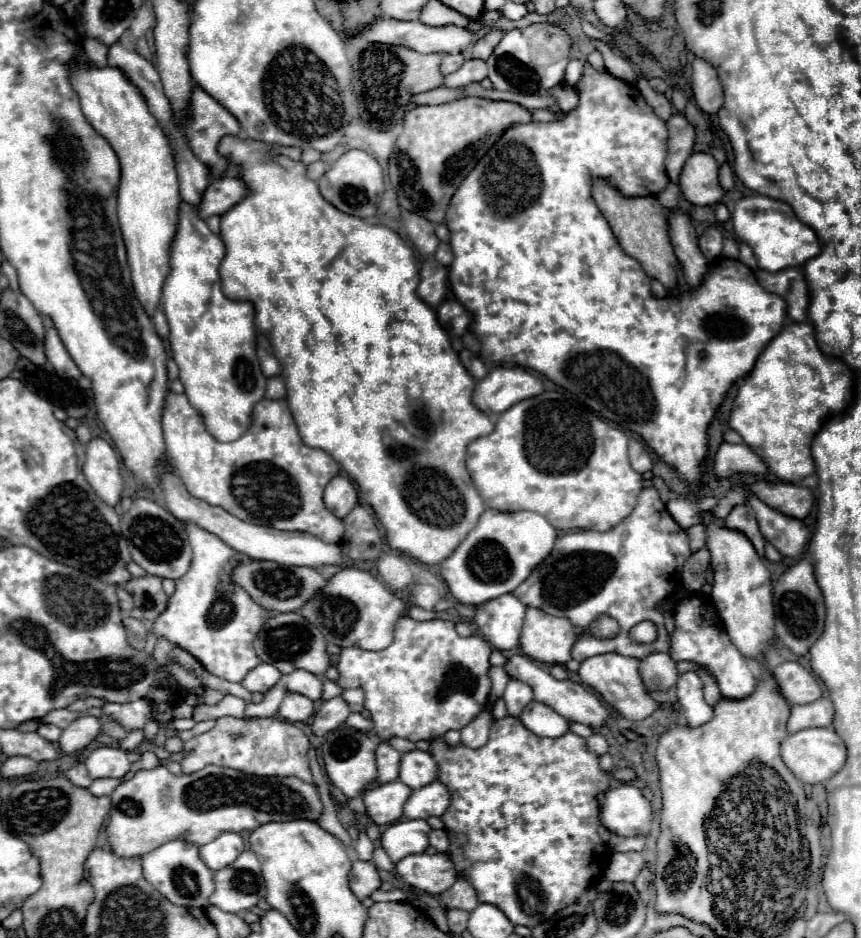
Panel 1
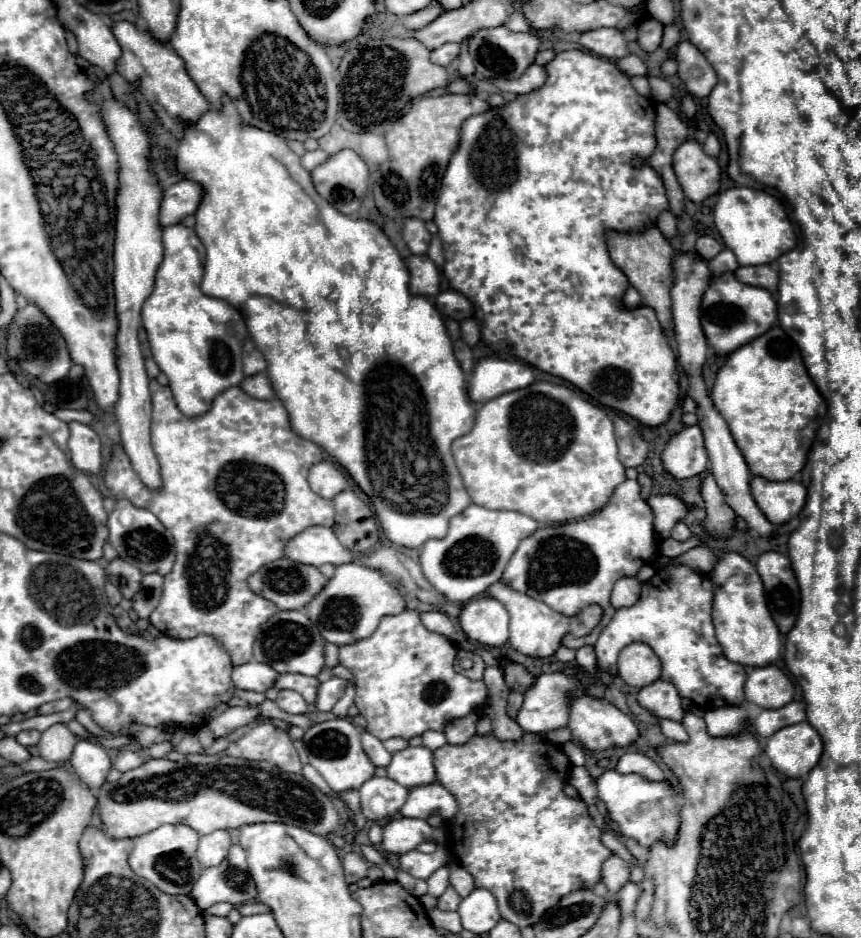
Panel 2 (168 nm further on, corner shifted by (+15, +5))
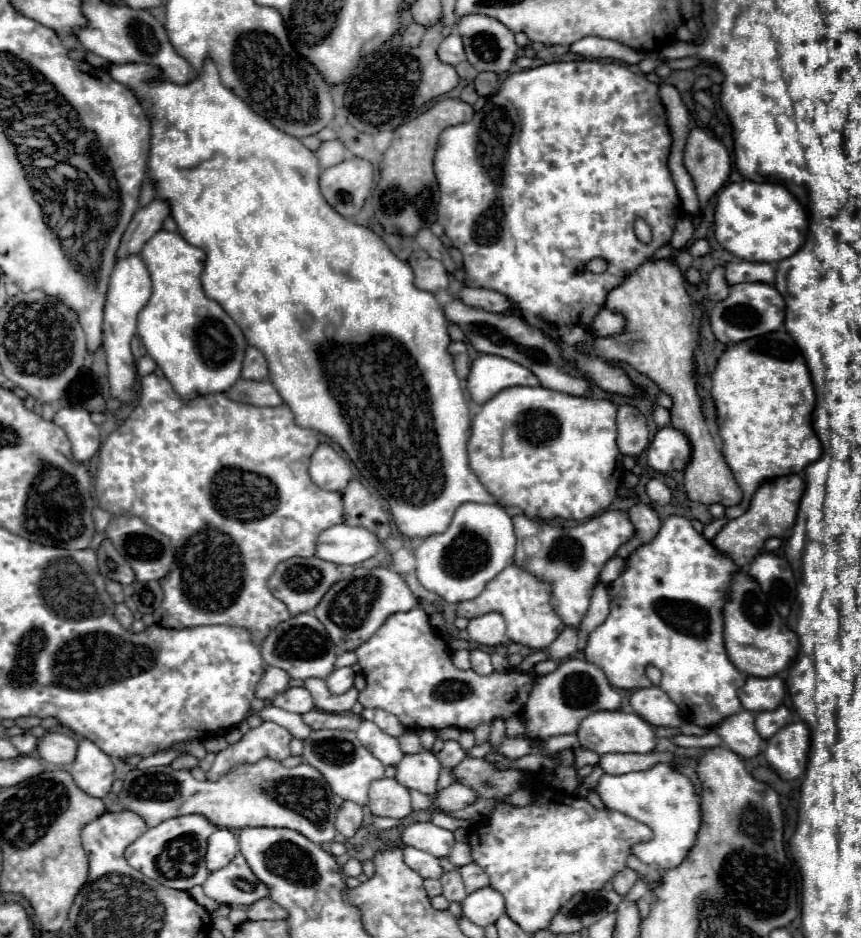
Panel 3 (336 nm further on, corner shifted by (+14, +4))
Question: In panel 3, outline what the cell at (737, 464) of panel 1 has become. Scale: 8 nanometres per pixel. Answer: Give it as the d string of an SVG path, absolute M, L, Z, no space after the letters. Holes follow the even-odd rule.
M662 427L646 453L650 467L660 473L684 471L692 459L692 443L686 433L674 427Z

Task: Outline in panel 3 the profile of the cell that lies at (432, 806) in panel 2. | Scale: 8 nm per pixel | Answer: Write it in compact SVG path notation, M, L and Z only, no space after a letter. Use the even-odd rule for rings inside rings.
M452 783L450 787L438 791L434 797L434 807L442 813L456 813L460 809L464 809L466 805L476 801L476 795L470 787L462 785L462 783Z

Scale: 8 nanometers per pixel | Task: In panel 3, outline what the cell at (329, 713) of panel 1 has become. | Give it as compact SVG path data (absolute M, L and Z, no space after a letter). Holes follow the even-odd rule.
M350 667L334 669L328 675L326 683L328 683L328 689L330 689L332 695L342 695L342 693L346 693L352 687L352 683L354 683L354 671Z

